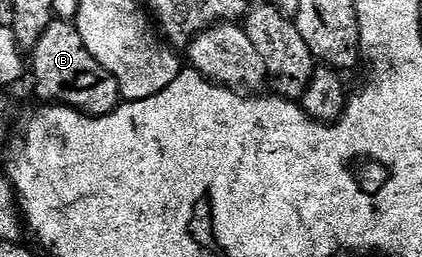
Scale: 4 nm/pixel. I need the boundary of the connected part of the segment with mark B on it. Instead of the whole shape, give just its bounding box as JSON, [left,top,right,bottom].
[31,20,122,114]

